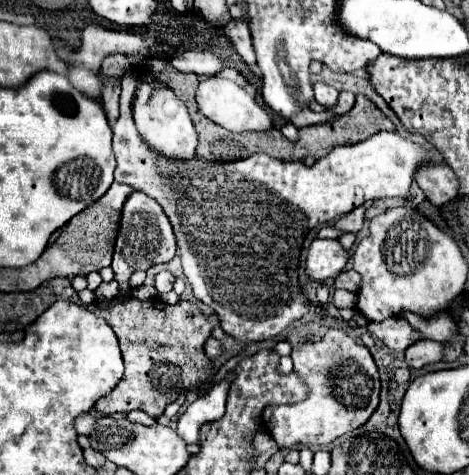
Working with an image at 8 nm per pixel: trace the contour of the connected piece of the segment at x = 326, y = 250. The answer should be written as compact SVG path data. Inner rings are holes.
M315 239L307 253L305 273L311 281L325 283L345 269L347 259L347 251L335 239Z

